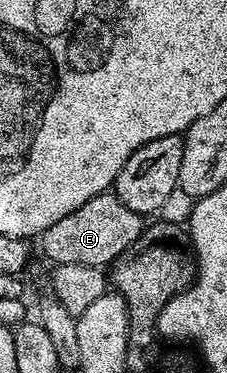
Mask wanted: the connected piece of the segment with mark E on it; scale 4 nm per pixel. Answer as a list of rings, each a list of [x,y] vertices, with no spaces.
[[[115,192],[99,193],[94,195],[94,199],[82,203],[78,211],[70,211],[66,219],[58,219],[58,223],[46,227],[46,231],[39,234],[38,242],[53,266],[82,263],[108,267],[146,228],[145,222],[140,221],[143,221],[141,214],[130,211],[126,203],[117,199]]]

